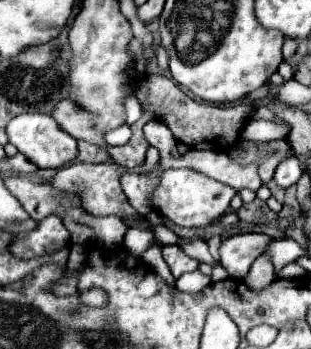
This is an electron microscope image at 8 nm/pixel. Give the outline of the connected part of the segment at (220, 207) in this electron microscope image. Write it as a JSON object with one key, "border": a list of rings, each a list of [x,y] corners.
{"border":[[[188,168],[162,170],[162,180],[156,192],[152,194],[152,208],[170,222],[174,222],[176,226],[198,228],[218,220],[228,210],[234,194],[236,194],[234,188]]]}

